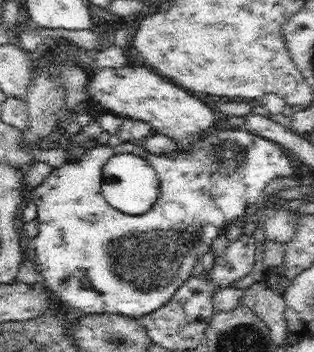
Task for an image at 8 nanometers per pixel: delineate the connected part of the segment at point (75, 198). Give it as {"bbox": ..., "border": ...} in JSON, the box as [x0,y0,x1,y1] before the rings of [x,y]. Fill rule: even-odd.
{"bbox":[24,128,298,318],"border":[[[245,128],[207,133],[200,147],[186,155],[155,156],[143,146],[131,142],[101,143],[85,151],[78,159],[53,169],[53,174],[43,184],[31,188],[38,208],[39,230],[35,237],[25,240],[24,255],[37,263],[41,280],[67,307],[79,308],[85,316],[112,314],[140,318],[157,310],[173,296],[193,270],[196,260],[210,250],[212,241],[222,230],[225,231],[225,227],[261,197],[267,183],[295,174],[298,161],[291,159],[285,150],[287,148],[277,142]],[[127,153],[145,159],[160,181],[157,202],[145,214],[123,214],[109,205],[102,194],[105,163],[113,155]],[[83,277],[89,280],[87,288],[80,283]]]}

